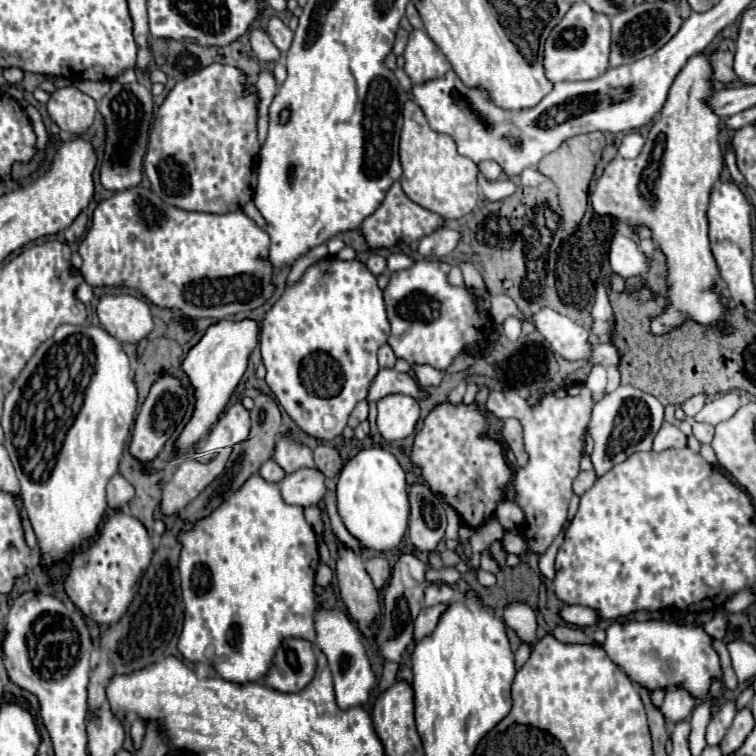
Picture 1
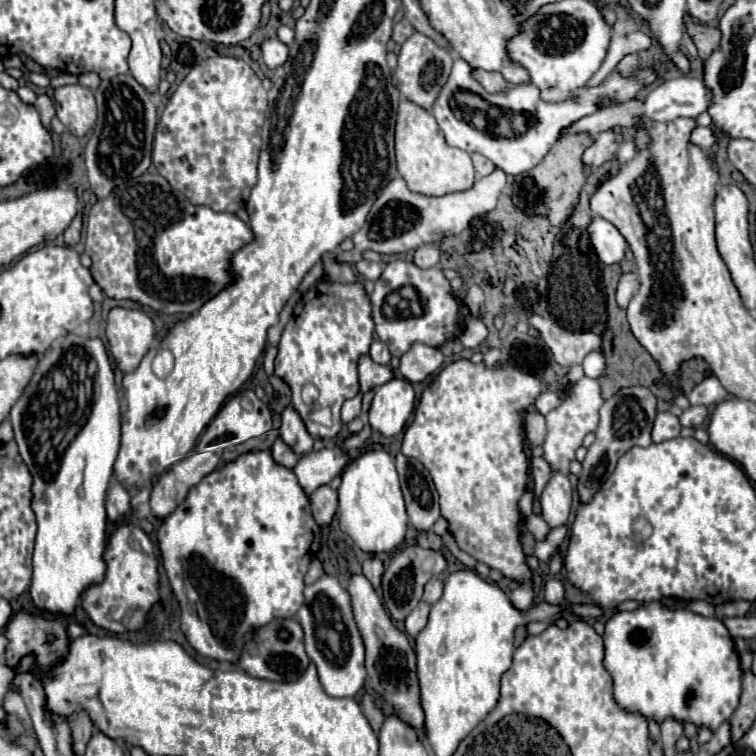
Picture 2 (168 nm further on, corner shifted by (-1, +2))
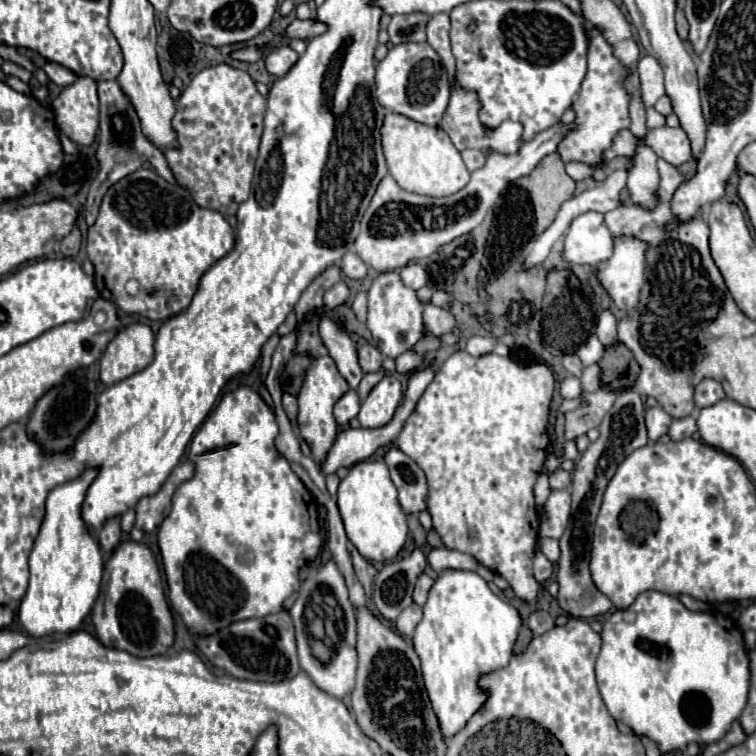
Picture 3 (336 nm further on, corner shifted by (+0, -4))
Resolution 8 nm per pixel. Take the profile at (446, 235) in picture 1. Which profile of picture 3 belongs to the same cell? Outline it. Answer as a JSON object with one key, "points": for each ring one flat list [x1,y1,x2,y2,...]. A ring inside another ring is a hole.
{"points":[[409,263,405,265,403,269,399,269,399,275,403,279,403,283,407,287,413,287,413,289,421,289,427,285,429,281,429,273,419,265,419,263]]}

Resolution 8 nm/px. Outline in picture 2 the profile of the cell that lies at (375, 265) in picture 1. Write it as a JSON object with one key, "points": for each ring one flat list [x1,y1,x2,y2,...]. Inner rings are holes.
{"points":[[360,259,360,261,356,263,356,271,358,271,364,279,376,281,376,279,380,277,380,273,382,273,382,265,380,265,380,263,370,263,370,261]]}

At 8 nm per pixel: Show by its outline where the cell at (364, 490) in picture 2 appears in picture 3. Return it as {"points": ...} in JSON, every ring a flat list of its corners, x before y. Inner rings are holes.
{"points":[[361,461,353,465,337,491,339,513,345,523,349,541,369,561,393,559,407,539,407,519,397,501,397,489,383,461]]}

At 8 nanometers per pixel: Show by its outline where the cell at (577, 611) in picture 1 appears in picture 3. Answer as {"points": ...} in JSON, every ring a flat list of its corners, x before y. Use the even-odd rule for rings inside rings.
{"points":[[449,569,437,577,437,583,433,585,433,591,429,591,429,599,423,607,423,619,415,629,413,645,417,655,421,657,421,673,425,689,431,699,433,711,437,715,443,739,451,739,453,735,457,735,469,723,469,719,485,705,487,693,485,689,481,689,479,679,509,663,521,623,523,621,519,611,511,603,499,599,489,589,485,579,481,579,477,573]]}

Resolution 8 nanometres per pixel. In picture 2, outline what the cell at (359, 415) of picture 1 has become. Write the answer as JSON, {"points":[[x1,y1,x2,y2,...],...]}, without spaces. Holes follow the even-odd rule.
{"points":[[358,393,356,397,348,399,344,405,342,405,342,421,344,423,350,423,354,417,360,415,360,401,362,401,362,393]]}

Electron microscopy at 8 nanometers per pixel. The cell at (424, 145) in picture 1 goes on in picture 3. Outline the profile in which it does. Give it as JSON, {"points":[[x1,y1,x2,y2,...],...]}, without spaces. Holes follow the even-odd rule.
{"points":[[387,113,385,127,381,127,381,137,387,169,401,189,429,197,447,197,461,191,469,183,469,171,461,159,461,153,441,127,417,123,399,113]]}

